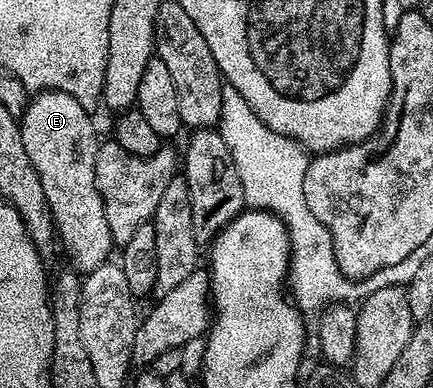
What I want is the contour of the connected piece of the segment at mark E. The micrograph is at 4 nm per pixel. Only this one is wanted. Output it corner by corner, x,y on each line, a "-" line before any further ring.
45,90
33,95
28,101
28,109
25,110
22,119
19,121
22,143
26,146
26,153
30,156
34,170
38,172
42,187
49,202
52,216
55,220
55,229
58,233
62,248
68,251
72,259
71,267
87,274
94,271
98,266
109,263
108,256
114,249
110,222
106,222
106,210
104,200
100,197
100,191
96,187
96,149
98,139
96,132
92,129
92,120
89,109
83,108
80,103
70,94

